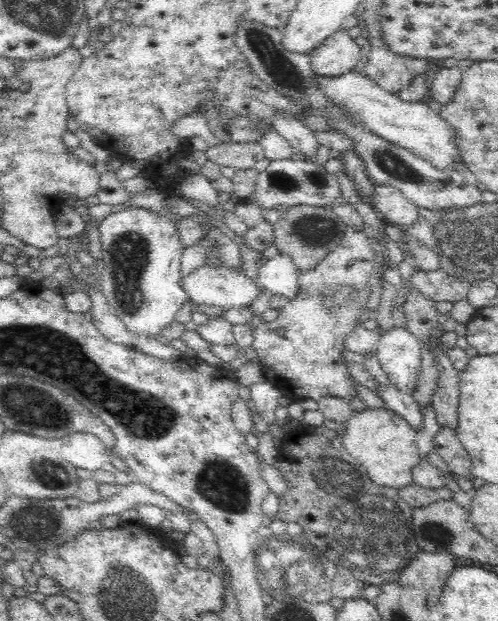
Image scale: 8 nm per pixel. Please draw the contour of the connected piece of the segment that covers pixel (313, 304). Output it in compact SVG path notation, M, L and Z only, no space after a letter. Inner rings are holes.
M345 226L344 239L335 247L317 266L311 270L303 271L298 276L300 293L288 301L281 309L281 314L275 316L263 325L257 325L253 330L252 347L259 354L259 368L263 381L277 388L282 395L289 396L291 400L311 398L316 402L323 396L337 396L350 399L356 396L353 388L353 378L347 372L345 358L341 356L344 341L355 327L357 316L364 310L365 304L371 296L369 278L373 272L374 249L369 243L365 231Z

